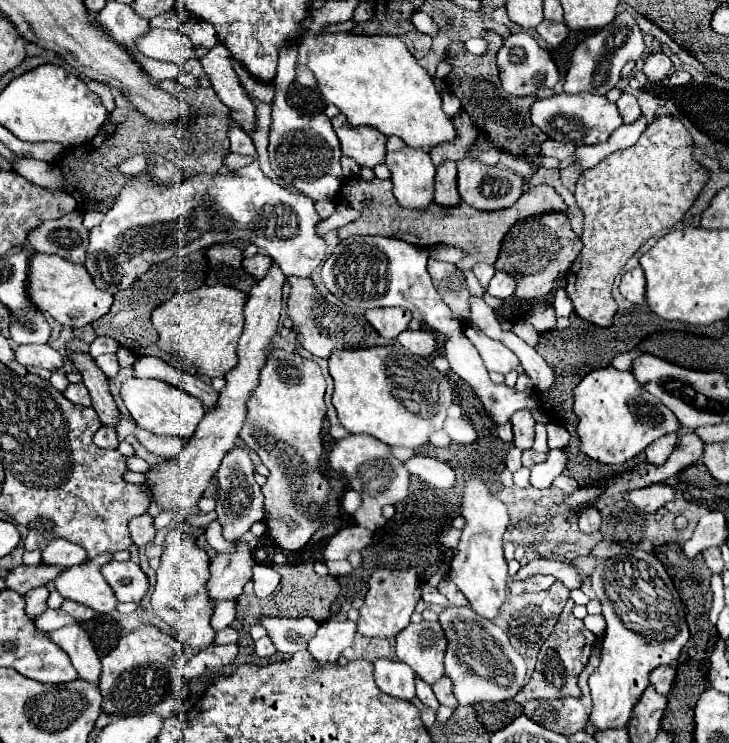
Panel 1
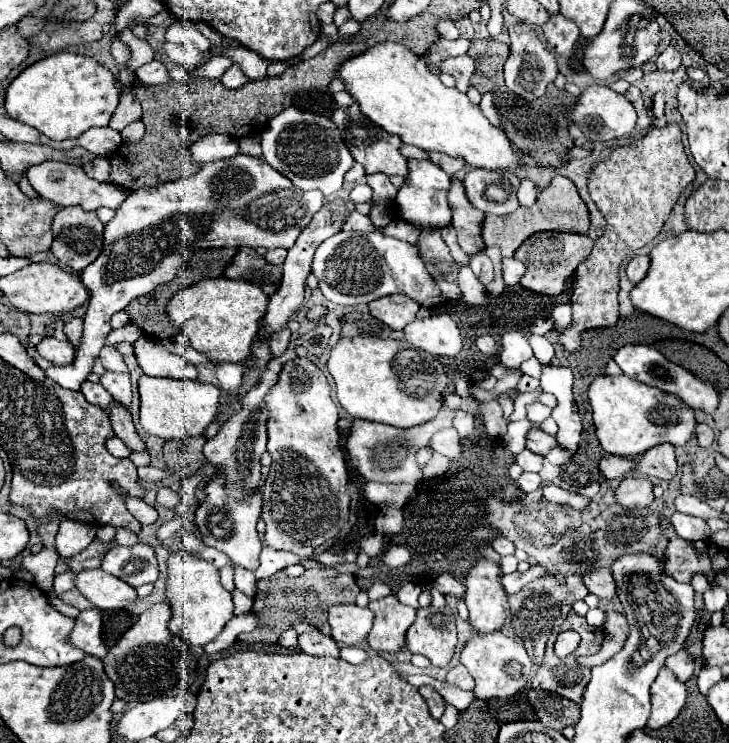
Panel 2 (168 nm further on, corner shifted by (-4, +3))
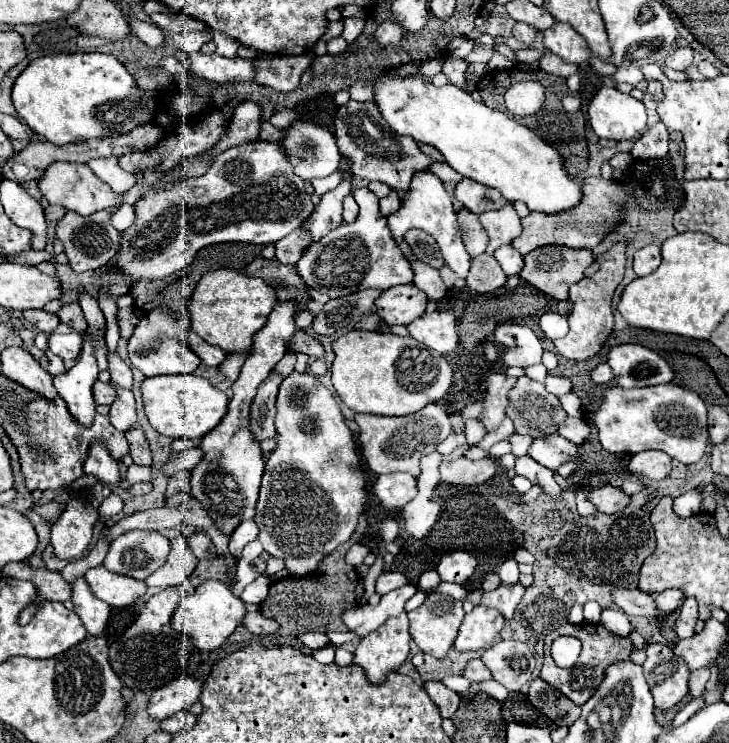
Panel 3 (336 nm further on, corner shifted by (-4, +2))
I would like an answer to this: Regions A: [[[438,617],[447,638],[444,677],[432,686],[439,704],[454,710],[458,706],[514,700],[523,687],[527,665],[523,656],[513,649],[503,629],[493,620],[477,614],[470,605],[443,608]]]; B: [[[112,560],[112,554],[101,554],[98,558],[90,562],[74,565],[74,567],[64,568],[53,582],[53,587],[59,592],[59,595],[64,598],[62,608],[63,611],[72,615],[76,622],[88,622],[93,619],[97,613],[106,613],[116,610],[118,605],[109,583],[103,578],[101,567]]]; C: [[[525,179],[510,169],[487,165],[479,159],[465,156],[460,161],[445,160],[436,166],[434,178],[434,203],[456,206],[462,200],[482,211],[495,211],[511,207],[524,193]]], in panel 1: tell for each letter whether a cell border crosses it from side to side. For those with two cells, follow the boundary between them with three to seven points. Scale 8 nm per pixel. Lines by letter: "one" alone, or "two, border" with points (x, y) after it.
A: two, border (444, 676), (451, 683), (451, 694), (458, 705)
B: two, border (64, 600), (70, 599), (85, 604), (96, 613)
C: two, border (456, 162), (455, 178), (460, 199)

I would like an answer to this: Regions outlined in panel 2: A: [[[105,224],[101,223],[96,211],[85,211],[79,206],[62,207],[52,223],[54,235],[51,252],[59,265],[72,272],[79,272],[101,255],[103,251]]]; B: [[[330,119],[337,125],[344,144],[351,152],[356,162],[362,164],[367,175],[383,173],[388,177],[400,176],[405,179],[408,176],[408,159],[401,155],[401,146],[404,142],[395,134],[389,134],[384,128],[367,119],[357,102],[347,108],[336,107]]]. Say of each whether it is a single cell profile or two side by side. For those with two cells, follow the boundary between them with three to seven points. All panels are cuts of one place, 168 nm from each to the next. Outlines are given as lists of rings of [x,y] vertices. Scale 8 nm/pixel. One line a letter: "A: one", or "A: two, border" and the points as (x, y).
A: one
B: one

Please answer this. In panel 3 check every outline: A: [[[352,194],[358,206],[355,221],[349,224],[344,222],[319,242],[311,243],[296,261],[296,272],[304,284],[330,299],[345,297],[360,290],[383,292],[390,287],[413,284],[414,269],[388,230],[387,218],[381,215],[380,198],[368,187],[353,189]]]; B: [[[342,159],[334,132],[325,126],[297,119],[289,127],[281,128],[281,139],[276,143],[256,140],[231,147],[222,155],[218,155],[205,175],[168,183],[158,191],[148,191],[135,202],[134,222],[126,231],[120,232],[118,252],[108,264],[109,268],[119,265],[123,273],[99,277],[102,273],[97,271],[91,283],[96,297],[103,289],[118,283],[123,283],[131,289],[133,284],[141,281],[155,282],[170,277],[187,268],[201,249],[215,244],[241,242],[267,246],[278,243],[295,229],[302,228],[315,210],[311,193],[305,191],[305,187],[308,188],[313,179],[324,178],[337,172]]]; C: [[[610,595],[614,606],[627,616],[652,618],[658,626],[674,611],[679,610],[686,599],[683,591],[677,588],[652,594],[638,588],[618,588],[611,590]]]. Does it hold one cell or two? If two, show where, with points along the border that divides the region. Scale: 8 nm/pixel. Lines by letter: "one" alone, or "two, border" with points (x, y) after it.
A: one
B: two, border (276, 143), (287, 157), (293, 171), (308, 183)
C: two, border (650, 594), (657, 611), (652, 618)

